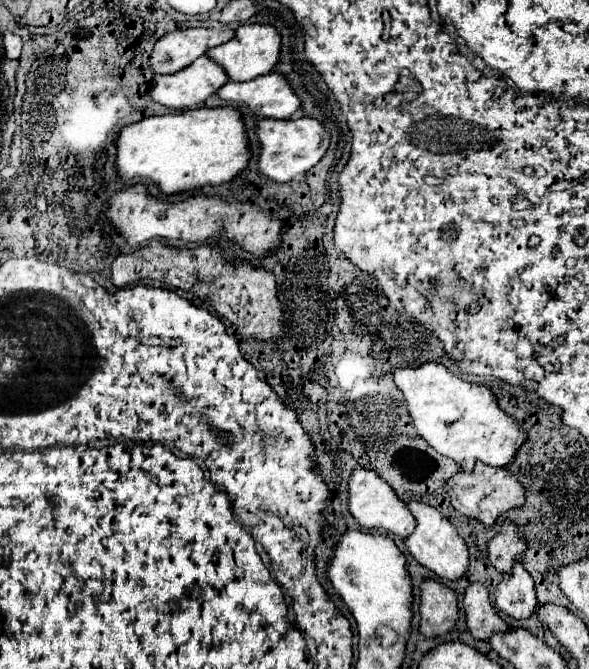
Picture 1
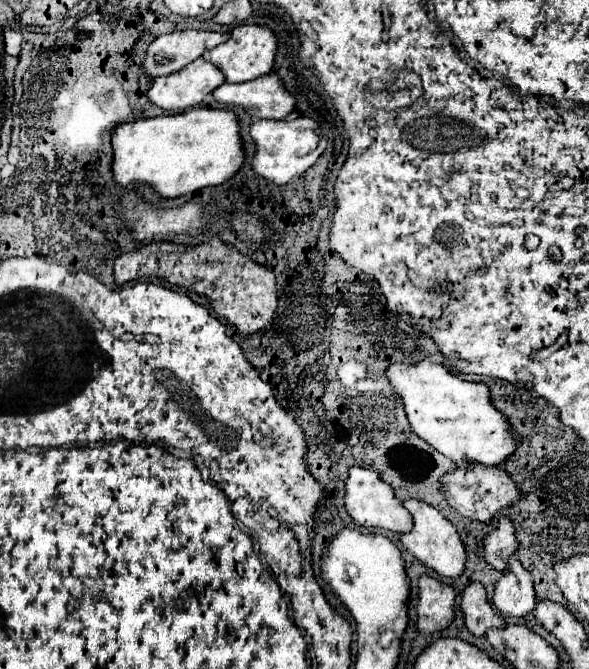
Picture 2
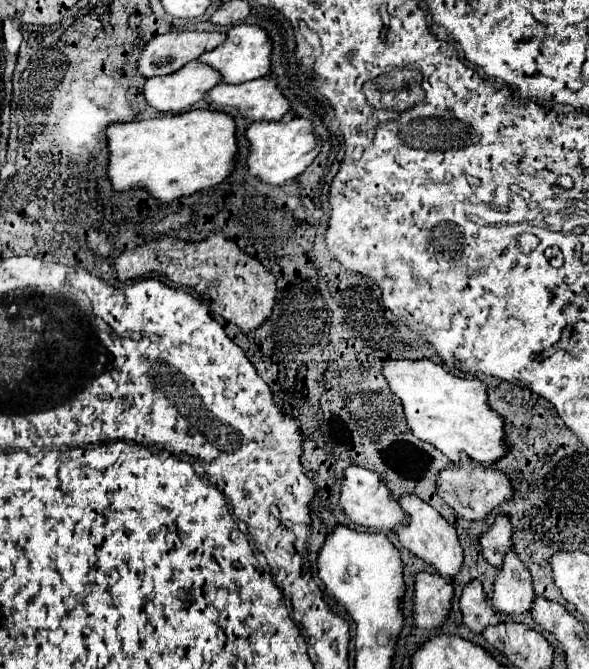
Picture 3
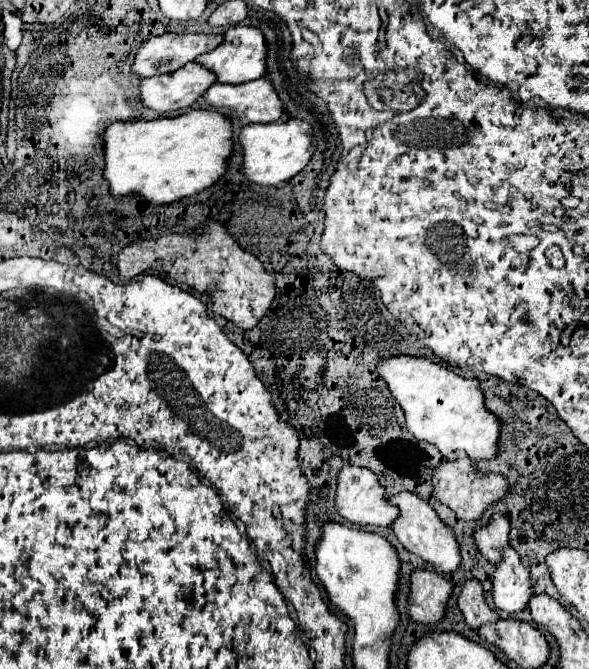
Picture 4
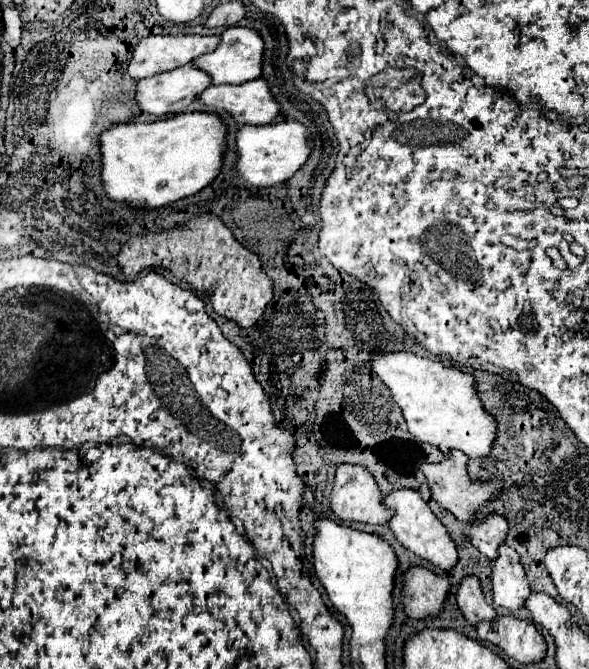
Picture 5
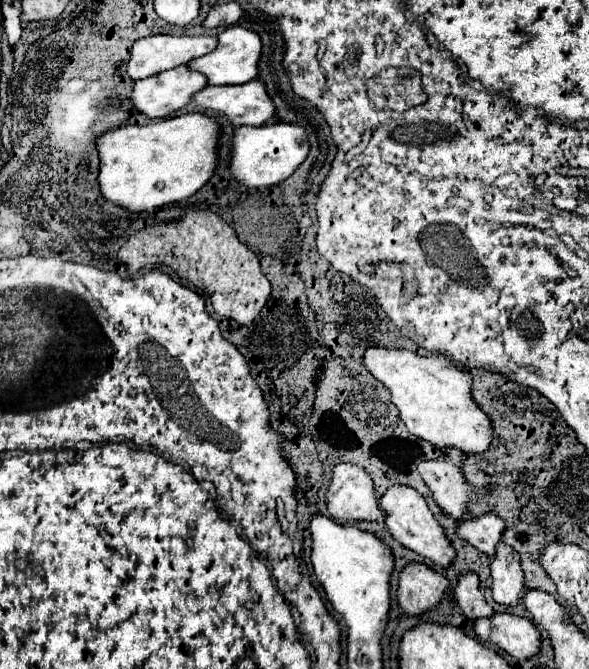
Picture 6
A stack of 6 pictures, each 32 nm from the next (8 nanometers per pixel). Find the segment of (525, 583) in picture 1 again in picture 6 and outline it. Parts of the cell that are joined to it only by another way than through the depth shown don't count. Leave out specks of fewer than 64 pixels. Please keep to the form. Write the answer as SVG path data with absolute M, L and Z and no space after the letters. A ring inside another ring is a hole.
M508 544L496 546L496 556L490 564L492 572L492 598L498 604L518 604L526 592L520 556Z

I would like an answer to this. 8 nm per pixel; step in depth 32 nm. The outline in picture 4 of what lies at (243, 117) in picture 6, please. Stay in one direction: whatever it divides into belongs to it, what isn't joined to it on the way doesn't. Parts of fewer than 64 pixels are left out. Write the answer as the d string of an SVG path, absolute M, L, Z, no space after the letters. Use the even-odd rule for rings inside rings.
M266 78L238 86L214 84L204 92L204 100L214 108L230 108L242 124L268 124L278 120L284 112L284 104Z

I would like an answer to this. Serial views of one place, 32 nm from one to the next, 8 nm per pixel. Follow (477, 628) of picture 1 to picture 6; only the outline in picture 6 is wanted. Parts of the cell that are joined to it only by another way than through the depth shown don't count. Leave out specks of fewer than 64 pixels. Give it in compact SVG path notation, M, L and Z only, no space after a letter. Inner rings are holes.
M460 572L454 586L454 598L468 620L494 614L492 606L486 602L484 594L480 592L480 580L474 572Z

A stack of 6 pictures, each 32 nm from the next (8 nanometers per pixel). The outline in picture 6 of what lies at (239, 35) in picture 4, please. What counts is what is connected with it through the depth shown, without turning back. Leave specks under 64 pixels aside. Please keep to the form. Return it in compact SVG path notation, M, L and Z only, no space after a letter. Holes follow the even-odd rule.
M230 26L218 36L218 46L212 54L206 54L202 58L196 58L188 62L188 68L194 72L200 72L208 78L208 84L244 84L256 78L258 74L258 58L260 58L260 38L246 28Z

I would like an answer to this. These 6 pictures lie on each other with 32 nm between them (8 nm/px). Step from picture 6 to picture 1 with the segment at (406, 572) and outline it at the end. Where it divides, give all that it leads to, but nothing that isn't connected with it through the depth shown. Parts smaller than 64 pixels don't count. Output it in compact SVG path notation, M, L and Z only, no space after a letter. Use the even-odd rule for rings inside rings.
M432 578L420 586L420 632L426 638L440 636L454 628L458 620L456 592Z

